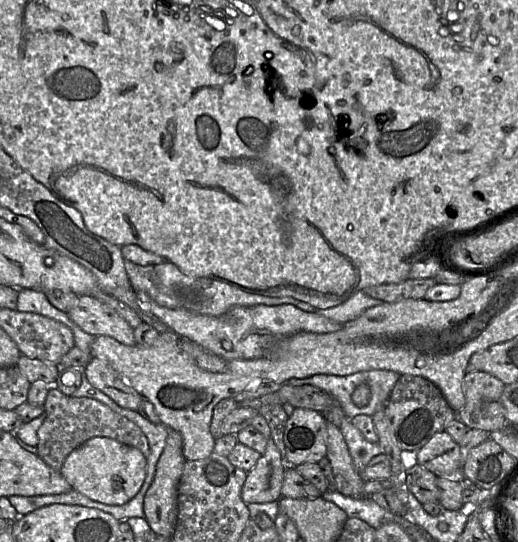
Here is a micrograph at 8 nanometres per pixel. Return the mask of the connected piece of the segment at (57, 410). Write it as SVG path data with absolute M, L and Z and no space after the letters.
M54 385L50 386L43 405L45 419L38 429L38 456L53 470L61 472L67 456L93 437L108 437L124 445L137 448L148 459L149 444L141 429L126 417L89 397L64 395Z

